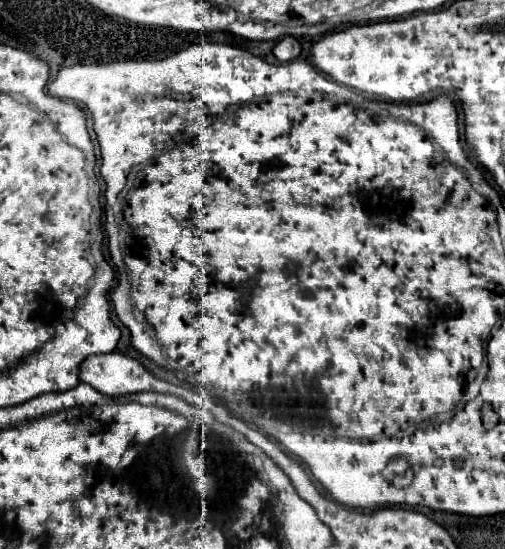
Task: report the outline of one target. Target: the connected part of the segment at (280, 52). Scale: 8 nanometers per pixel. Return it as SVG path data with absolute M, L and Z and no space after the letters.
M285 36L283 40L277 42L277 46L273 48L273 54L279 62L289 62L289 60L295 60L301 52L301 46L299 42L293 38L293 36Z

